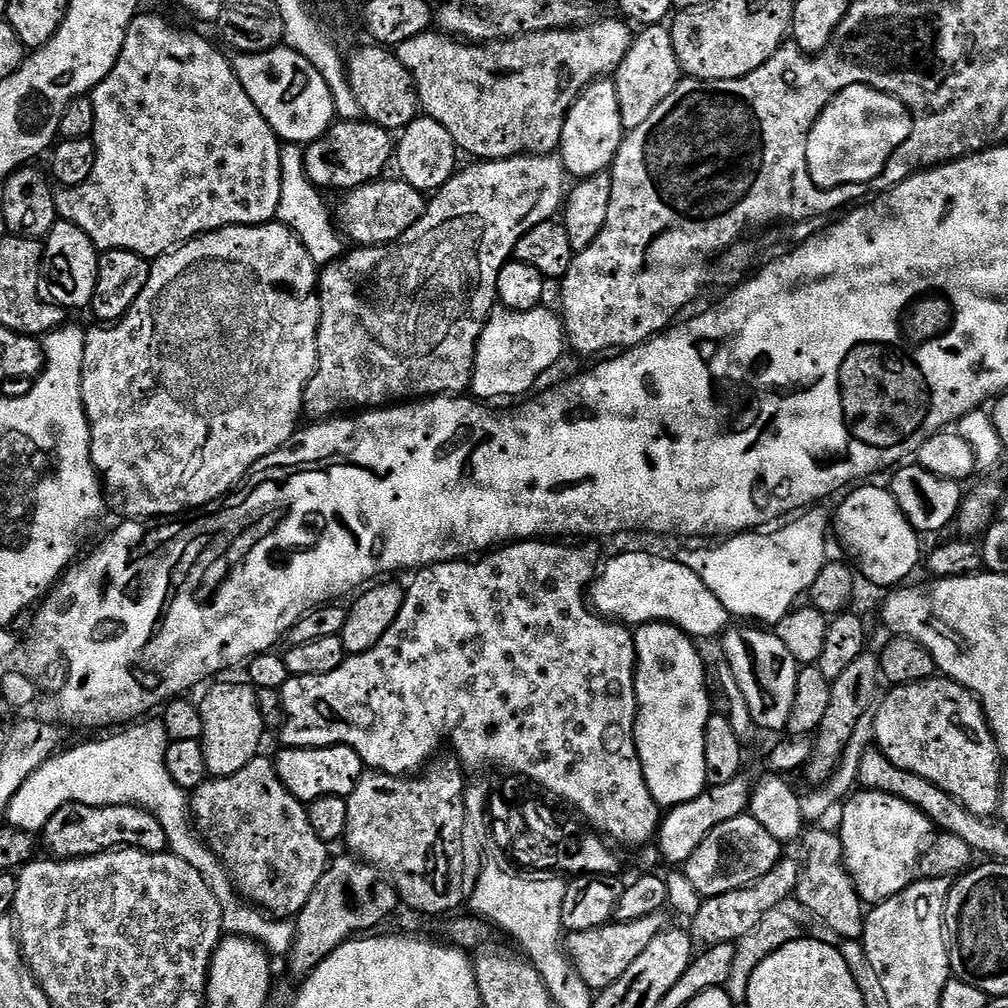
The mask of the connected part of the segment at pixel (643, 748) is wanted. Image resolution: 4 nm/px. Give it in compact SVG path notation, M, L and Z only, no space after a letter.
M667 623L641 624L635 629L636 637L636 749L638 758L642 762L642 774L646 778L646 786L650 786L650 794L654 794L656 803L661 809L674 808L678 804L685 804L698 794L702 794L708 779L706 778L706 722L714 715L713 697L708 691L709 673L704 673L704 660L700 657L700 652L696 649L697 641L682 629Z

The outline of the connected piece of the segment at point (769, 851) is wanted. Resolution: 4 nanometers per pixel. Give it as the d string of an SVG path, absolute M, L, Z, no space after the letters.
M745 814L730 818L730 822L722 822L722 826L714 826L714 830L702 838L702 846L698 846L698 850L694 850L694 854L690 854L688 861L682 865L682 871L694 890L698 890L702 898L707 898L749 887L770 873L781 859L782 846L774 834L767 832L762 822L755 820L751 814Z

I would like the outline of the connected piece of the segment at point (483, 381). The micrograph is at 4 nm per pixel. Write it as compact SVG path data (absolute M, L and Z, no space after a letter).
M547 306L525 312L514 312L506 307L493 311L476 347L476 365L470 389L473 397L484 402L496 402L492 400L500 400L503 396L523 397L533 391L531 388L536 379L559 362L564 348L566 352L564 322L553 312Z

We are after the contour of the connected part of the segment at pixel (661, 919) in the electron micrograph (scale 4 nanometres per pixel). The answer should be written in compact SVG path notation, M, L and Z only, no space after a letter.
M655 912L646 918L638 918L634 922L609 922L594 930L582 930L581 932L568 932L566 936L566 951L568 959L582 974L582 982L594 990L603 990L618 982L622 974L626 974L627 968L635 962L642 950L658 938L665 928L669 927L670 920L667 920L664 912Z

